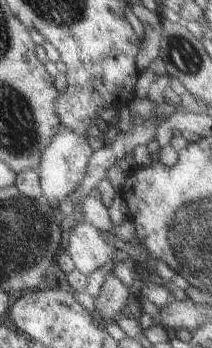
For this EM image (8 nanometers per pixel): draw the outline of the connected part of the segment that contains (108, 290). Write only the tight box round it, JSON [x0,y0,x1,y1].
[90,271,129,328]

